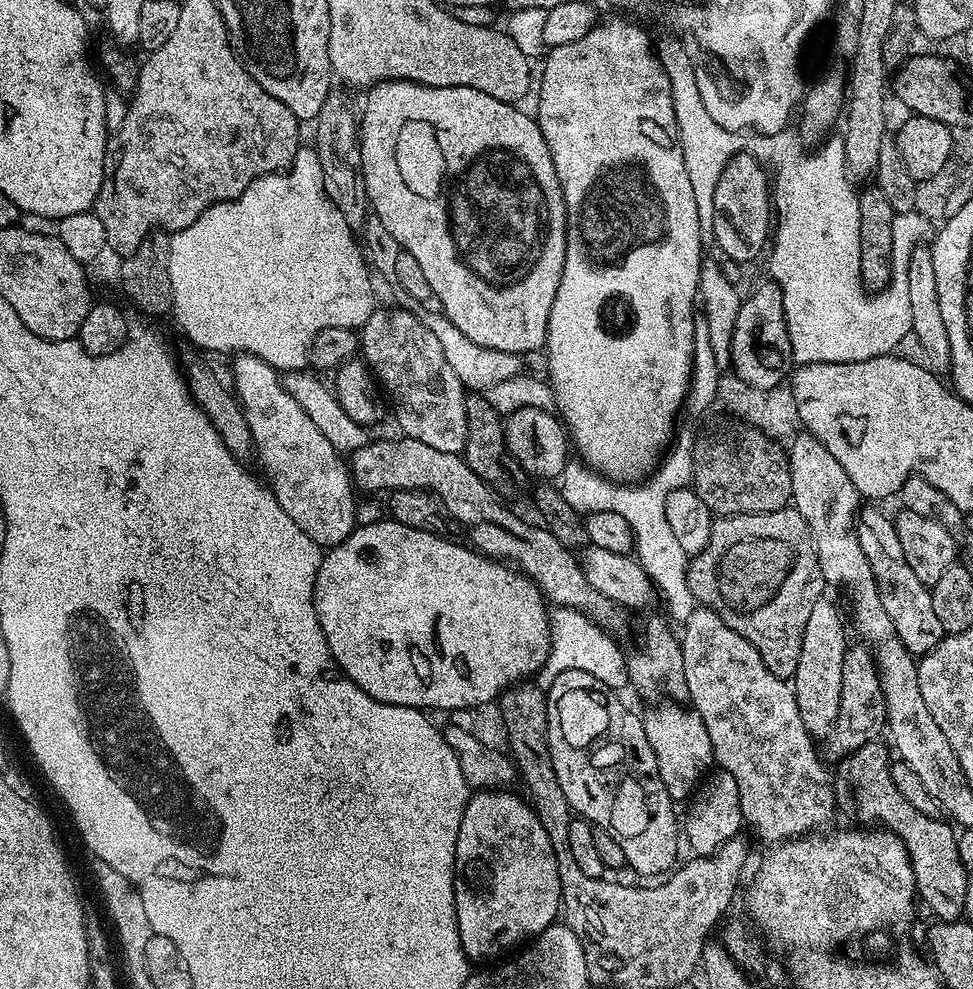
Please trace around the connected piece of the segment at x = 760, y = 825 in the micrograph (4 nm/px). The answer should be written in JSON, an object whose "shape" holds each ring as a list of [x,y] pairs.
{"shape":[[[697,606],[690,618],[683,621],[682,628],[680,645],[686,670],[687,699],[702,722],[706,722],[715,763],[723,771],[734,774],[734,782],[738,782],[744,824],[752,827],[758,839],[769,840],[772,846],[823,829],[820,827],[831,818],[832,811],[837,811],[836,793],[829,769],[827,772],[816,757],[814,738],[806,726],[802,726],[802,714],[791,683],[770,674],[766,662],[762,662],[762,654],[758,654],[738,630],[730,630],[714,610]]]}

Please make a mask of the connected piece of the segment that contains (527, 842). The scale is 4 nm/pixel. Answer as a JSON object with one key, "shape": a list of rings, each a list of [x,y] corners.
{"shape":[[[512,790],[473,791],[462,814],[462,826],[458,826],[454,902],[462,950],[472,962],[488,960],[491,956],[503,957],[507,948],[515,949],[557,923],[562,912],[554,846],[550,846],[550,838],[542,830],[535,808],[521,796],[515,796]]]}

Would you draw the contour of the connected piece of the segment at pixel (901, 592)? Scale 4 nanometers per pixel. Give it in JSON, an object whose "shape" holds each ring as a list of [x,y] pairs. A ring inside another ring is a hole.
{"shape":[[[861,507],[856,514],[856,533],[858,534],[858,544],[862,546],[862,554],[872,567],[872,576],[876,580],[876,585],[882,598],[882,610],[890,617],[890,622],[894,622],[896,637],[906,646],[906,650],[911,652],[913,657],[925,656],[938,642],[943,640],[946,633],[942,622],[938,622],[938,614],[934,610],[934,598],[929,585],[918,579],[918,574],[910,570],[910,562],[906,562],[906,554],[902,554],[902,542],[898,542],[895,523],[888,520],[879,512],[879,507]]]}

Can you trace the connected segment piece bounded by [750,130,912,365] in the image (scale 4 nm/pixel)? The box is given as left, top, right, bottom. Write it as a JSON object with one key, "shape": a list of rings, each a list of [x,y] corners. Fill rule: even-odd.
{"shape":[[[785,130],[777,136],[757,135],[756,141],[750,145],[753,156],[760,159],[761,164],[770,166],[770,195],[774,205],[774,243],[771,245],[772,257],[768,260],[768,268],[771,279],[782,290],[782,306],[786,314],[786,330],[790,334],[790,350],[792,359],[797,365],[817,364],[818,362],[838,362],[839,364],[853,364],[854,362],[866,362],[866,358],[878,358],[895,353],[896,348],[904,339],[909,339],[912,323],[910,322],[910,293],[908,293],[906,274],[907,263],[900,262],[893,267],[892,278],[887,288],[869,294],[864,291],[864,283],[860,280],[860,251],[858,250],[858,202],[860,201],[857,189],[852,189],[853,177],[846,166],[846,154],[844,153],[843,139],[828,140],[817,152],[804,152],[804,144],[800,141],[799,131]]]}

